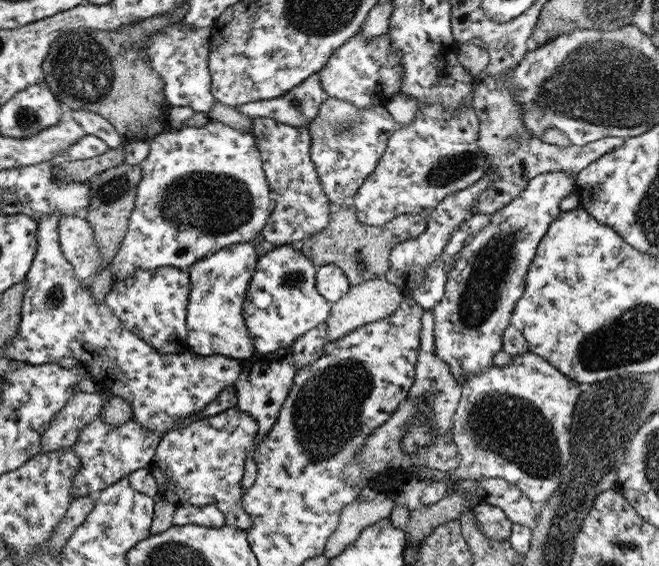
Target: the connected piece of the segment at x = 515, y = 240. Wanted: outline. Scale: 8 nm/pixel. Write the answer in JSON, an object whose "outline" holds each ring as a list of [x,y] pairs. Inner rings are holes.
{"outline":[[[564,172],[536,176],[528,182],[517,198],[492,215],[485,228],[472,234],[468,241],[464,241],[460,253],[454,257],[452,269],[448,271],[443,298],[431,311],[435,320],[434,353],[450,365],[450,371],[456,377],[460,388],[464,385],[466,375],[478,375],[488,369],[493,364],[492,358],[496,352],[502,350],[504,330],[510,325],[512,312],[525,292],[528,266],[553,220],[560,216],[560,202],[574,192],[574,189],[575,177]]]}

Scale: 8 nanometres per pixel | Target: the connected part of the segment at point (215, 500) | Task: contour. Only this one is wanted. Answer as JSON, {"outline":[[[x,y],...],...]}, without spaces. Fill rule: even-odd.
{"outline":[[[237,407],[224,410],[224,412],[219,412],[214,416],[202,418],[198,422],[188,424],[188,426],[168,431],[158,444],[156,454],[148,466],[157,482],[157,493],[153,496],[155,502],[164,502],[174,508],[214,505],[224,513],[226,525],[244,531],[252,527],[252,518],[242,506],[245,493],[242,482],[245,460],[258,431],[258,421]]]}

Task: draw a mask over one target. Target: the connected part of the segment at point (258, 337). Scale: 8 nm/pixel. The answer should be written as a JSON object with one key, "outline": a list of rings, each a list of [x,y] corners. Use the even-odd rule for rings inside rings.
{"outline":[[[290,244],[279,245],[261,253],[243,303],[246,328],[252,336],[257,354],[266,355],[280,348],[288,348],[318,324],[327,322],[331,303],[316,290],[316,270],[317,266],[312,260]],[[256,290],[271,293],[272,304],[268,308],[260,309],[253,304],[251,293]]]}

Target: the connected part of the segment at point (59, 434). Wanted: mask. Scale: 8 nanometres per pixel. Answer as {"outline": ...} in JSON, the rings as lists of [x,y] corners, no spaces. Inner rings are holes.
{"outline":[[[78,390],[64,408],[52,417],[48,429],[41,434],[41,453],[74,446],[79,440],[80,431],[101,412],[103,406],[104,400],[100,394]]]}

